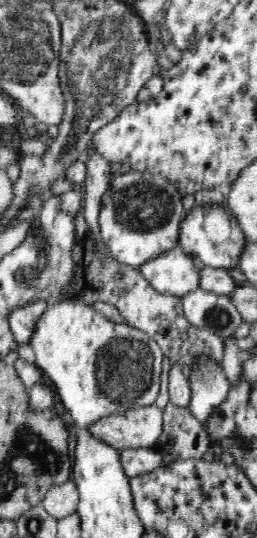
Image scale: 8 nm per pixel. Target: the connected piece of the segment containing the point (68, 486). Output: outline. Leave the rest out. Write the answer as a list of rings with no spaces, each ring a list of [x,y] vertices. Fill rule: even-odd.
[[[72,479],[51,486],[43,500],[43,507],[50,516],[61,519],[77,512],[79,490]]]

